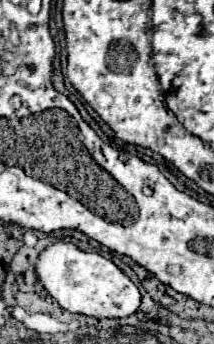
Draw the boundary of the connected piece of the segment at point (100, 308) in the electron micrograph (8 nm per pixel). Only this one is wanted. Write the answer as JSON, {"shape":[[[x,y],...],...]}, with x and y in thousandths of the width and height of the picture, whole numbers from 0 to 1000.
{"shape":[[[341,706],[229,712],[173,759],[173,799],[229,858],[322,910],[425,916],[453,927],[565,927],[650,898],[659,858],[640,828],[519,759],[463,735],[397,735]]]}

